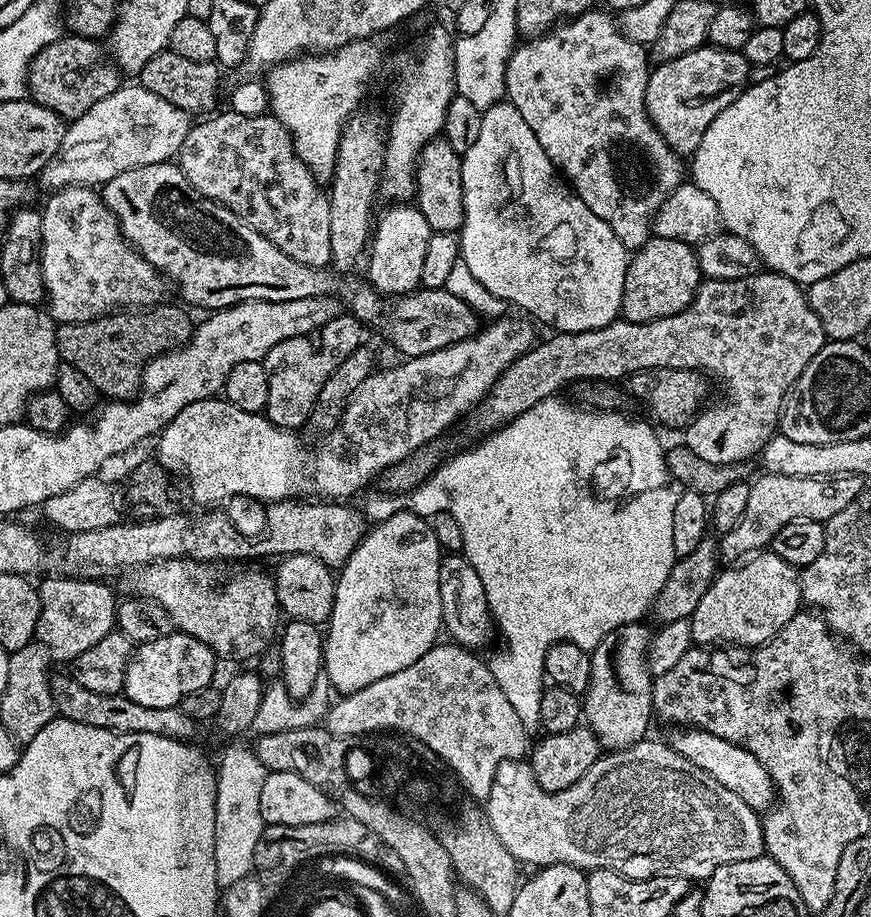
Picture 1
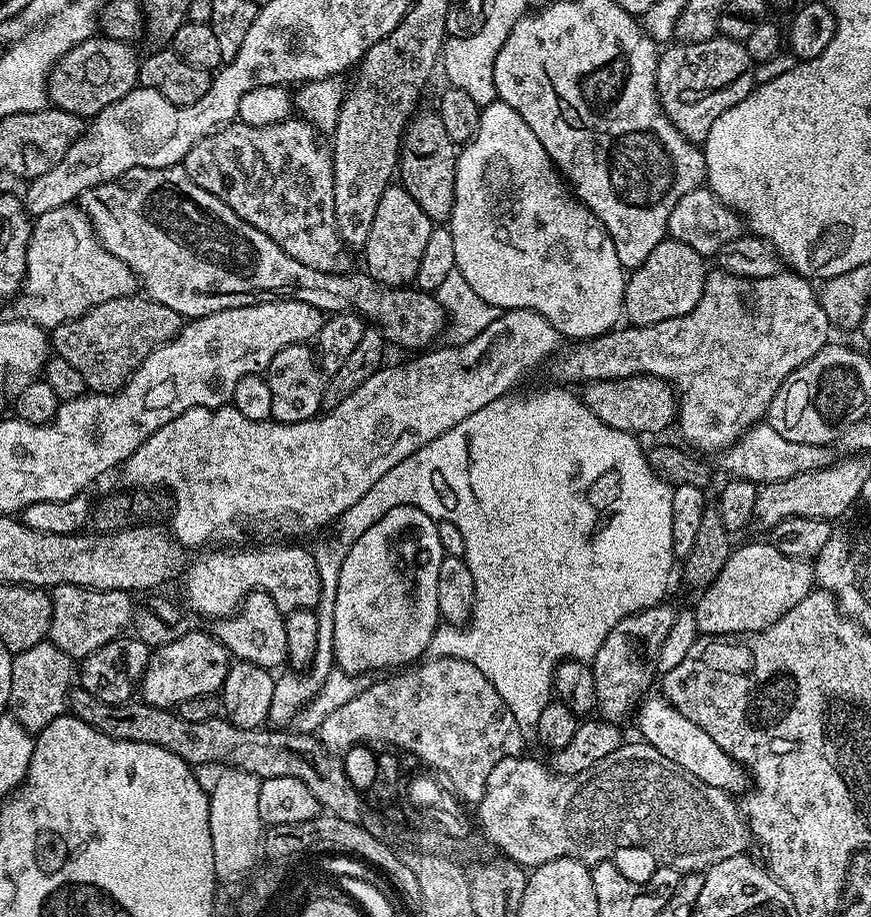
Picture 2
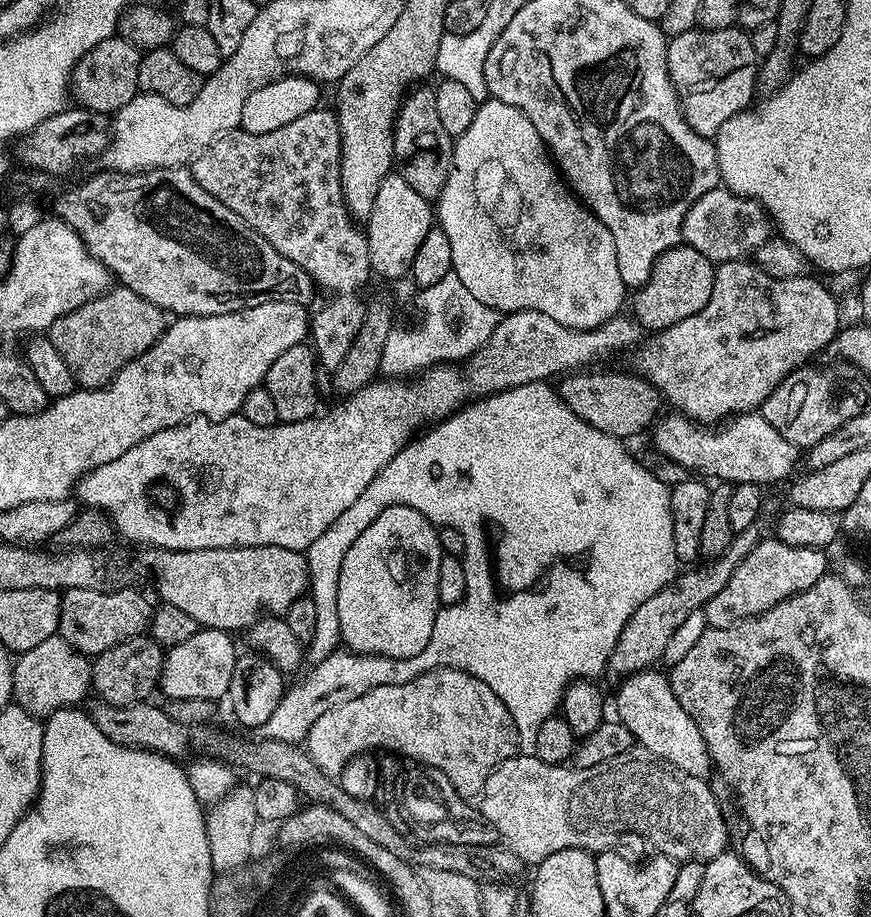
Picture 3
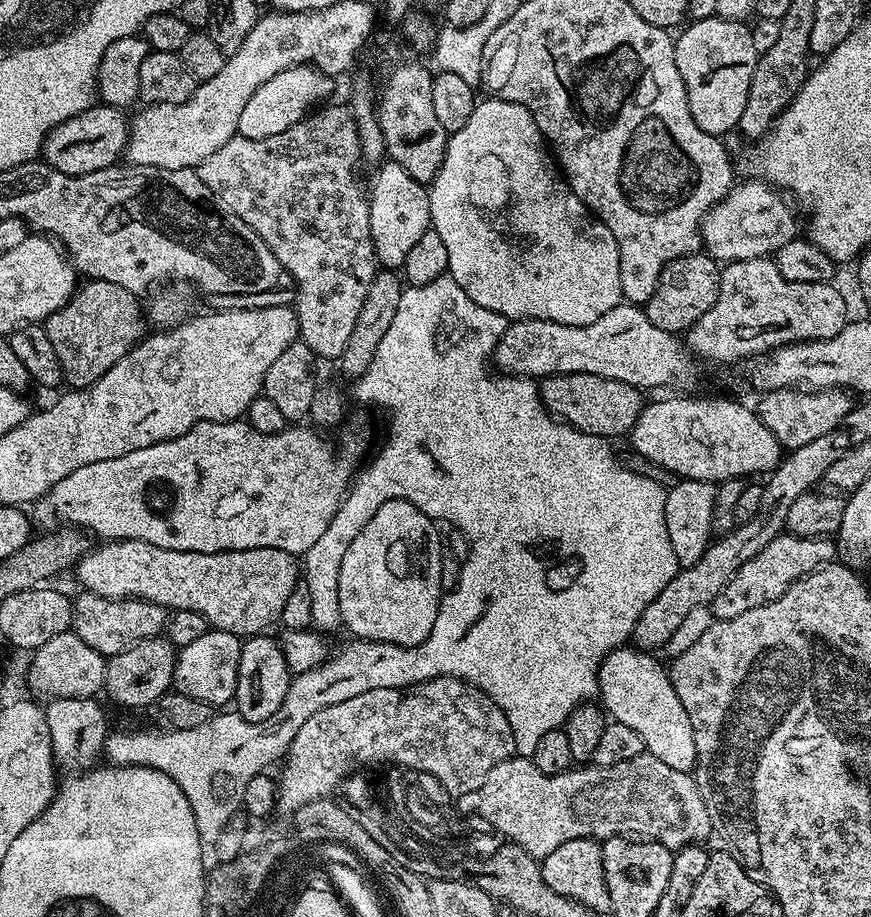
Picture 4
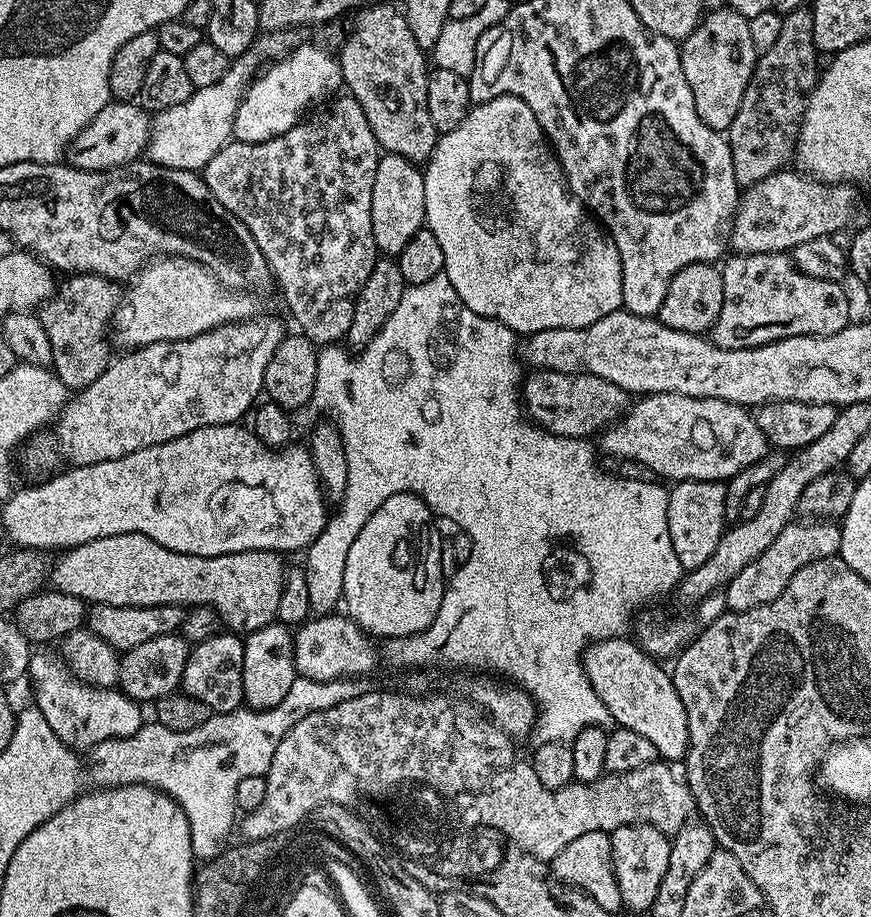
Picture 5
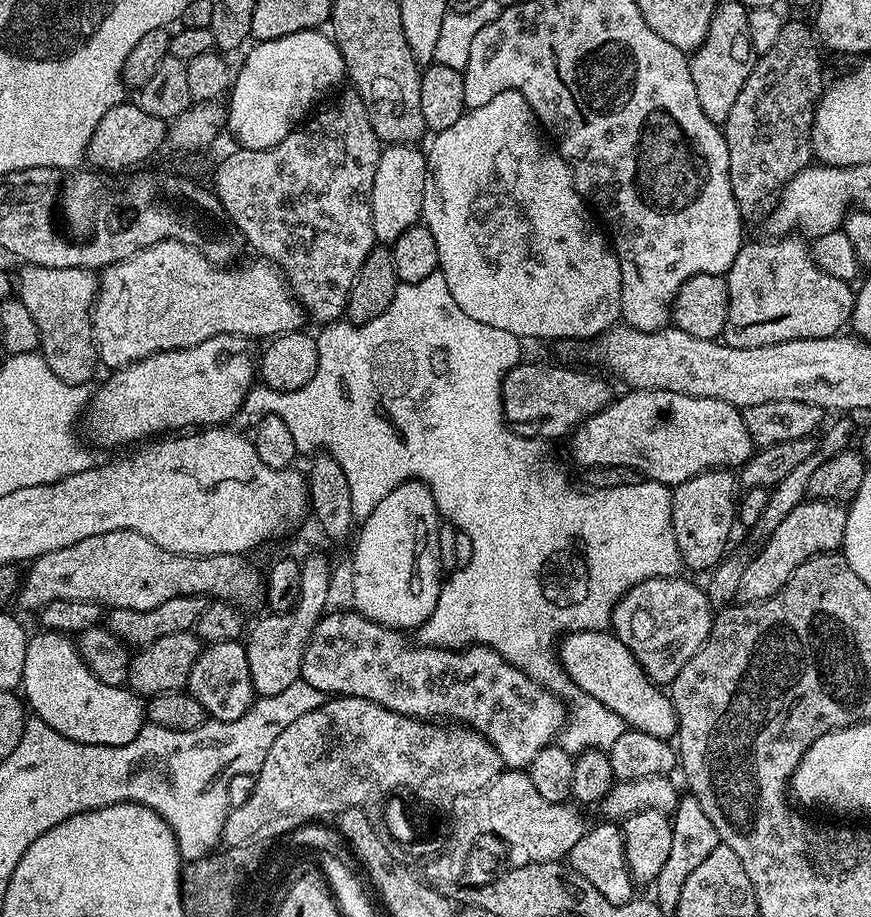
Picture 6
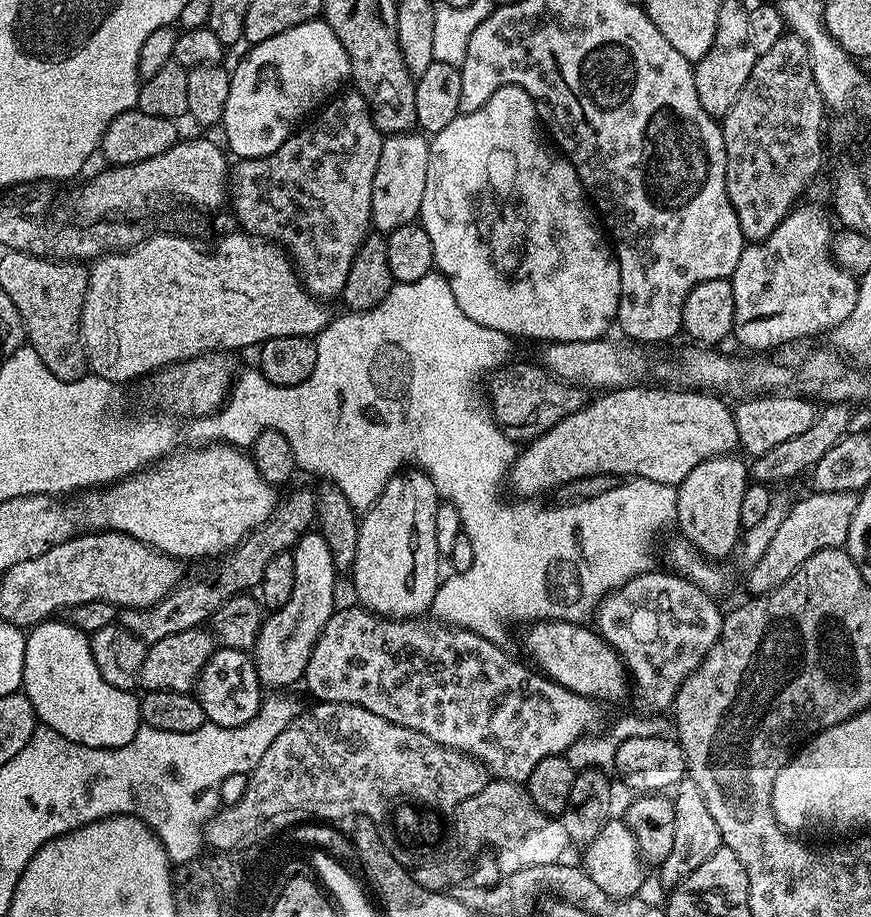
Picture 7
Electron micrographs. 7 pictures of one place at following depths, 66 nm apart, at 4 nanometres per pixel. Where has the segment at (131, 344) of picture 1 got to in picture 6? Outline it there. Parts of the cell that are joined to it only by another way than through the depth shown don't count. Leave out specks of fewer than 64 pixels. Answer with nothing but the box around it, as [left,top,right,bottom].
[14,263,100,384]

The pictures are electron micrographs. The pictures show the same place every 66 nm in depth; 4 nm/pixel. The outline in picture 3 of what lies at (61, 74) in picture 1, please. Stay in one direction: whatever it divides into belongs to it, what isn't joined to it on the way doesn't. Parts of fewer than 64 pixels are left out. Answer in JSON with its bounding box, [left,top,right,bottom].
[70,34,142,114]

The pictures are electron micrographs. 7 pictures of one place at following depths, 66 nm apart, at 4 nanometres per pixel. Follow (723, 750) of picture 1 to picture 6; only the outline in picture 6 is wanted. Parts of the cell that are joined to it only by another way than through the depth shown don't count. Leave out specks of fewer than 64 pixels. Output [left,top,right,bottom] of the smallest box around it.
[558,631,677,740]

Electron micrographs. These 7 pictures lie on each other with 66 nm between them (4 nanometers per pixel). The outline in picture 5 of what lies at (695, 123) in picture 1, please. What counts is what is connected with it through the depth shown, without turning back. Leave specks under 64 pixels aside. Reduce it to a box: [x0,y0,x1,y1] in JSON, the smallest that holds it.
[679,8,758,133]

